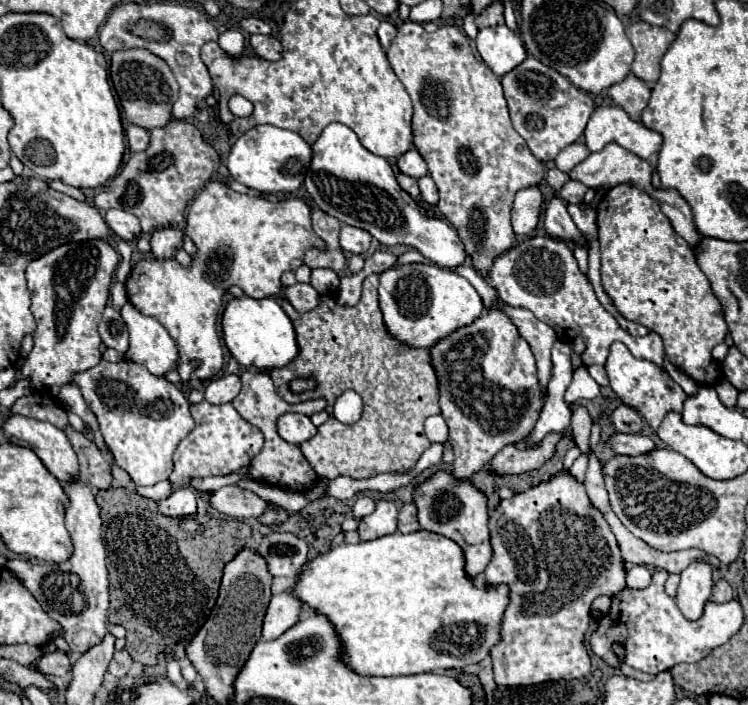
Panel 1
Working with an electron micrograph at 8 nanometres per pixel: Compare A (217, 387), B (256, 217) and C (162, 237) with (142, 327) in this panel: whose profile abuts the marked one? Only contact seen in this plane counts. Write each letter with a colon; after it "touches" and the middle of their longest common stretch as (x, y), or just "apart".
A: apart
B: touches (161, 324)
C: apart

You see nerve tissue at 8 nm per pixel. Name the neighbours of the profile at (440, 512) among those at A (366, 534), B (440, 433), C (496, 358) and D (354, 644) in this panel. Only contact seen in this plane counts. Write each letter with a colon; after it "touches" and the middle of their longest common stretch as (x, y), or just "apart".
A: apart
B: apart
C: touches (459, 478)
D: touches (457, 544)

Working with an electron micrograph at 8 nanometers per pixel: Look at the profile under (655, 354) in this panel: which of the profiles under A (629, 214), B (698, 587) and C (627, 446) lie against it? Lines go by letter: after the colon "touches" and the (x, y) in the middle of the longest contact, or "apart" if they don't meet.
A: touches (661, 339)
B: apart
C: apart

